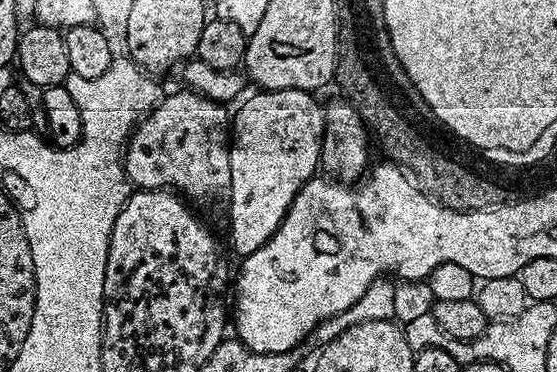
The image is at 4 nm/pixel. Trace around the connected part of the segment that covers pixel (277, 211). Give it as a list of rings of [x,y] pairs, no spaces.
[[[261,90],[253,92],[249,99],[246,97],[240,103],[237,114],[231,118],[231,141],[229,143],[229,159],[231,160],[231,188],[227,195],[227,203],[229,202],[229,238],[233,241],[233,250],[237,256],[244,256],[255,252],[259,248],[263,248],[263,244],[267,244],[267,240],[271,240],[271,236],[275,236],[275,232],[279,228],[279,224],[283,224],[283,220],[287,216],[287,212],[291,208],[291,204],[295,200],[297,193],[304,188],[305,183],[318,173],[319,163],[321,160],[321,141],[325,139],[325,112],[322,103],[317,103],[312,93],[308,90]]]

